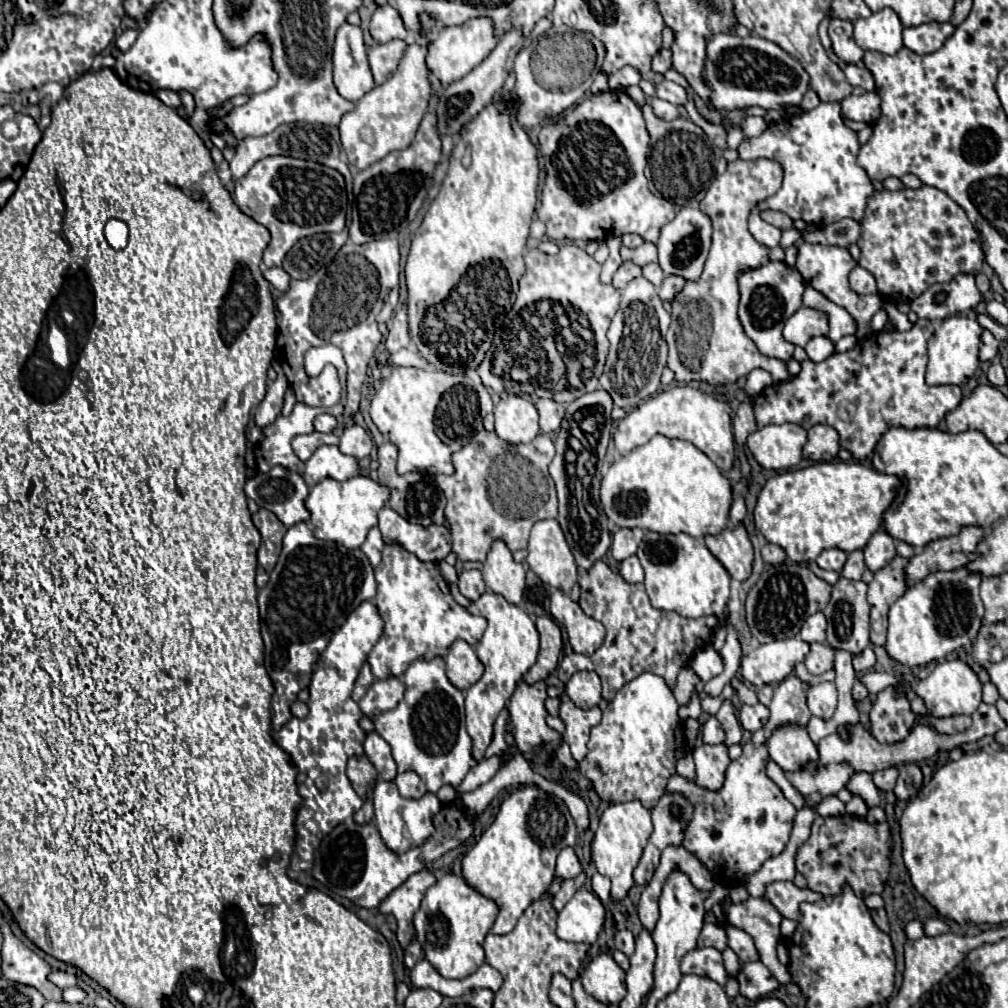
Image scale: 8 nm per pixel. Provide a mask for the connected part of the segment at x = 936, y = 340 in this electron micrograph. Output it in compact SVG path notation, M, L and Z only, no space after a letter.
M966 315L946 317L928 341L926 383L928 385L958 385L958 387L966 385L966 381L974 377L980 365L980 359L978 359L980 333L982 333L982 327L978 325L976 319L970 319Z

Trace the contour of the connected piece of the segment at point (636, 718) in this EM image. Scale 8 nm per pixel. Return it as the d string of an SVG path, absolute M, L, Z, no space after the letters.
M642 673L608 703L602 721L590 731L588 755L578 765L602 801L624 803L638 799L646 809L652 809L664 795L670 775L676 773L676 761L684 753L682 747L684 729L670 687L662 677Z

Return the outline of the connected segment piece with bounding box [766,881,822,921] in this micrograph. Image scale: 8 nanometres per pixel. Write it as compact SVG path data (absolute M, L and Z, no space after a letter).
M770 883L766 887L766 899L788 919L800 919L800 903L802 901L818 901L822 895L810 889L800 889L794 883Z

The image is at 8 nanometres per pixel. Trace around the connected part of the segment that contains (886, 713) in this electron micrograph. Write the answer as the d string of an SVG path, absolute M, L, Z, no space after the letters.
M890 685L876 695L870 709L870 733L876 741L898 743L914 727L916 715L910 709L906 691L902 687Z

